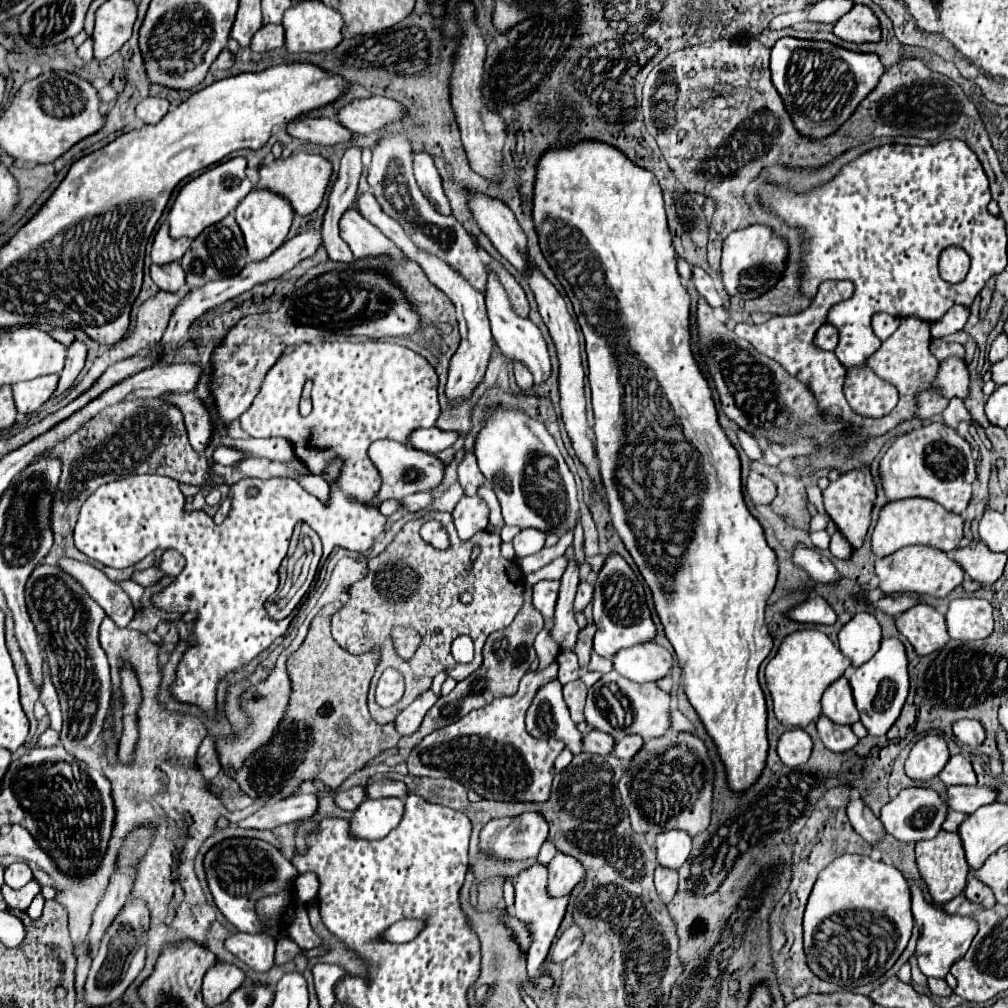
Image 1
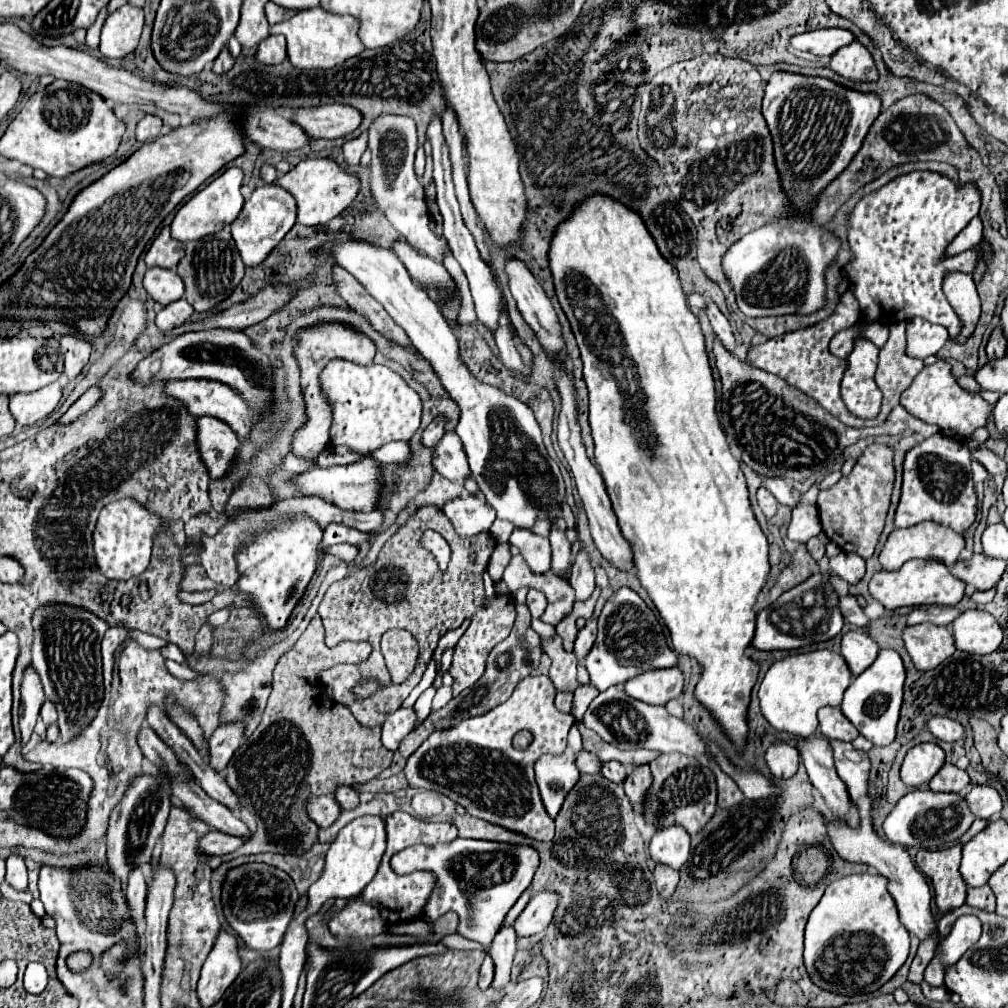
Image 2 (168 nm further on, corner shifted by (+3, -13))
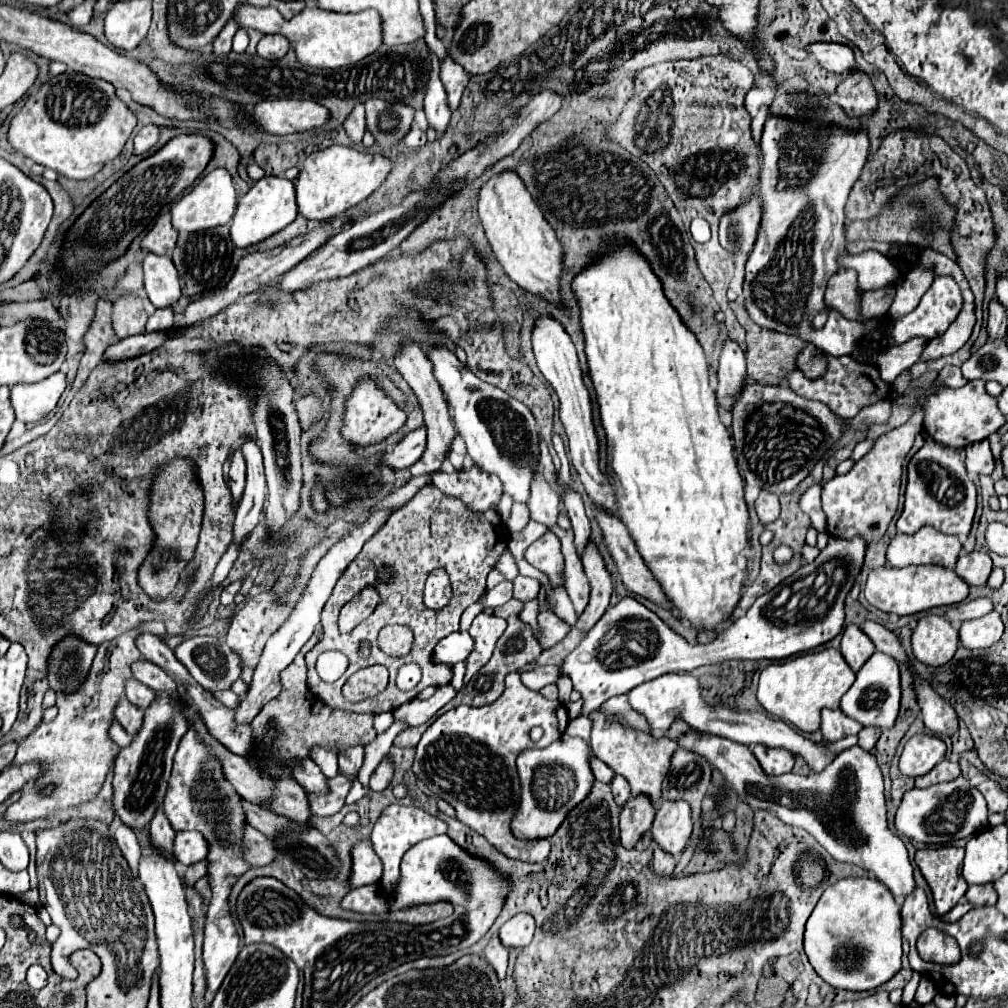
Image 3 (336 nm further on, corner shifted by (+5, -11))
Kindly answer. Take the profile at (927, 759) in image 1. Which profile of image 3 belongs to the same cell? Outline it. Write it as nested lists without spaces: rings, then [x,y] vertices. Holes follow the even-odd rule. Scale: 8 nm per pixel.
[[[913,735],[901,753],[899,769],[907,777],[929,773],[945,757],[945,743],[935,735]]]

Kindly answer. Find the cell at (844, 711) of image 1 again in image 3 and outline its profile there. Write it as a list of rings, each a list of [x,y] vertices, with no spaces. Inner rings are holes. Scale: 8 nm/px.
[[[823,709],[821,733],[825,741],[839,741],[847,735],[857,735],[863,729],[861,723],[847,717],[841,709]]]

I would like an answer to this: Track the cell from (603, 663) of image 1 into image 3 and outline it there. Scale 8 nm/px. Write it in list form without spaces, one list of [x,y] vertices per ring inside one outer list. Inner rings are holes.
[[[561,676],[556,684],[559,691],[558,700],[561,704],[566,705],[570,702],[570,694],[573,691],[571,680],[569,677]]]

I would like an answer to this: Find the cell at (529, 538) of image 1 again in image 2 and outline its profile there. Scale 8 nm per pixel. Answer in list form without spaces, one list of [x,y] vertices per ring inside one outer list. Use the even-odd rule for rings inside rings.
[[[515,529],[513,535],[509,537],[509,543],[513,543],[519,549],[521,557],[527,561],[533,573],[549,571],[551,545],[547,537],[535,535],[533,531],[527,531],[527,529]]]

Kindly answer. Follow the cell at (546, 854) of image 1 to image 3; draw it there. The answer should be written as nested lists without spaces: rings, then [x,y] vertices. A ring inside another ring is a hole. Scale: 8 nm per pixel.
[[[497,935],[485,947],[484,954],[487,961],[495,969],[499,980],[504,980],[508,967],[508,951],[503,947]]]

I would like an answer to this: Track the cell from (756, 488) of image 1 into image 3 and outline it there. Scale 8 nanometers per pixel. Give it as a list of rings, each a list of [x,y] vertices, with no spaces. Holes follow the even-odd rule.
[[[761,491],[755,501],[755,511],[761,525],[769,525],[779,517],[779,497],[769,491]]]

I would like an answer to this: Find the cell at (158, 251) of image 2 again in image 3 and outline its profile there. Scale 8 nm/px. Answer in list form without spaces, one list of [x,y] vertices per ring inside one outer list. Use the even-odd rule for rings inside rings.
[[[161,213],[151,231],[141,241],[141,245],[155,255],[171,255],[175,243],[177,243],[177,229],[173,229],[171,225],[171,213]]]

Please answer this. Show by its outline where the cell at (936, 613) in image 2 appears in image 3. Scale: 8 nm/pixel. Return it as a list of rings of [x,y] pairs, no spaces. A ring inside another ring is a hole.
[[[979,597],[979,599],[969,601],[969,603],[953,605],[947,611],[947,619],[949,621],[955,621],[955,623],[961,623],[961,621],[967,621],[967,619],[983,617],[983,615],[987,615],[991,611],[993,611],[993,601],[989,597]]]

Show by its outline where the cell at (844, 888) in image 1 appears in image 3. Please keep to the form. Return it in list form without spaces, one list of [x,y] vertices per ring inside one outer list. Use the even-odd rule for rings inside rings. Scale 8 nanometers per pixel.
[[[849,877],[829,885],[805,927],[805,953],[817,975],[849,991],[883,985],[901,969],[901,915],[893,895],[877,879]]]

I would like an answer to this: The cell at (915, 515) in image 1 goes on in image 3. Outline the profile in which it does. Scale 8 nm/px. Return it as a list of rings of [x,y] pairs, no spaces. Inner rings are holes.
[[[933,527],[919,529],[913,535],[897,533],[887,549],[887,561],[891,567],[907,565],[943,565],[953,569],[961,543],[953,535],[937,533]]]

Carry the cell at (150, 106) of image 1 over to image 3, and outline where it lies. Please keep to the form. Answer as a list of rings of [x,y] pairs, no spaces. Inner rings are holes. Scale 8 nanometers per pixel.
[[[145,125],[137,135],[135,135],[135,155],[147,153],[153,145],[159,141],[159,127],[157,125]]]

